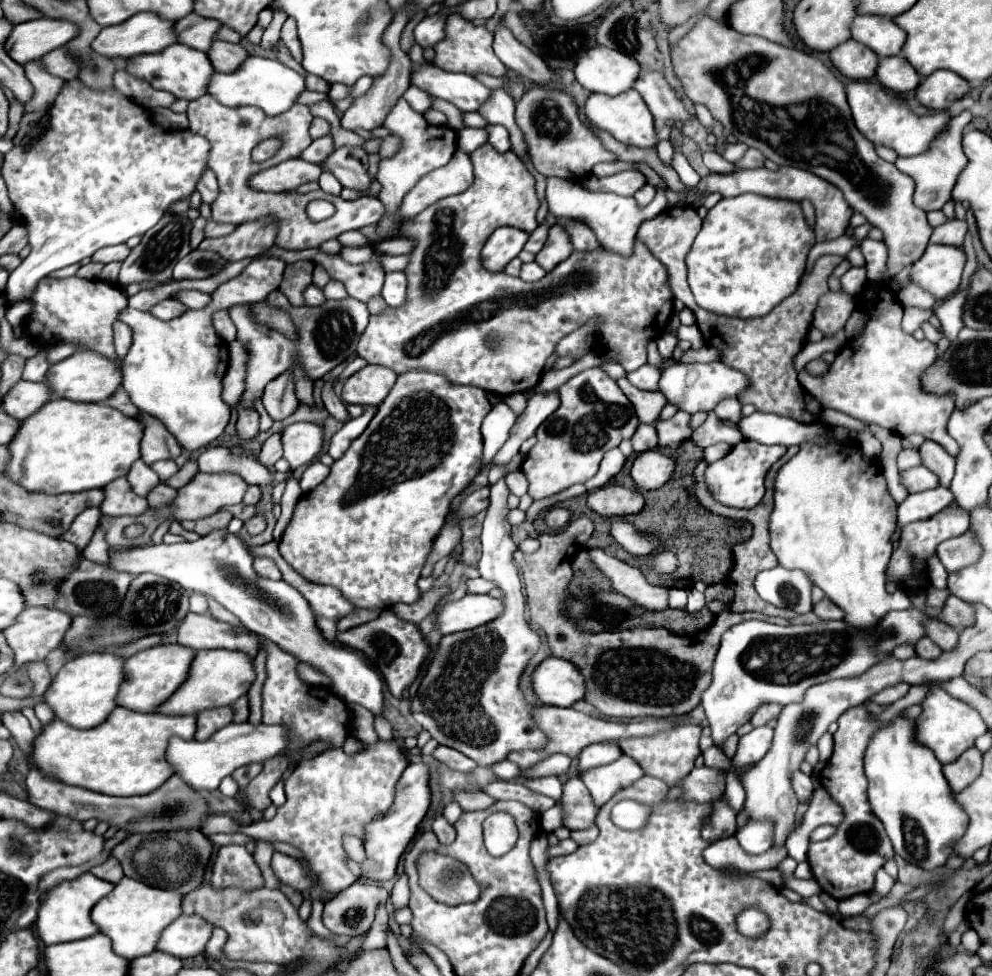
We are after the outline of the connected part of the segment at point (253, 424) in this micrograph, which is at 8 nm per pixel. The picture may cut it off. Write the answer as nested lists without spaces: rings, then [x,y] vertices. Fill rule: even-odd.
[[[238,403],[236,405],[238,409],[238,423],[236,423],[236,429],[238,429],[238,435],[242,439],[252,439],[260,429],[258,429],[258,413],[248,407],[248,411],[244,411],[244,407]]]

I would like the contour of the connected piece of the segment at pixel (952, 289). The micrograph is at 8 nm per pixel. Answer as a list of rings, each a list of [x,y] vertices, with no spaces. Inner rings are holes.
[[[928,245],[926,253],[912,265],[910,281],[934,295],[936,301],[944,301],[956,293],[962,277],[966,255],[958,247]]]

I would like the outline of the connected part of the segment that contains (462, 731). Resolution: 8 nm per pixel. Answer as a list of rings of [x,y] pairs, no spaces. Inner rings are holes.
[[[504,479],[490,487],[490,507],[486,509],[484,531],[480,537],[482,557],[478,563],[480,577],[496,583],[496,587],[504,591],[504,611],[494,623],[442,637],[416,697],[410,699],[414,719],[432,735],[432,739],[464,753],[478,765],[504,761],[510,751],[538,749],[546,741],[530,719],[532,705],[524,701],[518,689],[522,671],[540,647],[540,637],[524,619],[522,583],[518,569],[512,563],[516,545],[510,539],[512,525],[506,521],[508,495],[510,491]]]

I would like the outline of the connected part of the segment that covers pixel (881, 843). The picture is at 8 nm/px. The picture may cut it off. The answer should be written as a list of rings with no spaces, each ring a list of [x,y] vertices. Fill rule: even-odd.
[[[862,705],[844,711],[838,719],[838,731],[834,733],[834,753],[819,775],[822,787],[842,807],[844,819],[836,827],[836,833],[832,837],[828,837],[826,841],[810,843],[807,858],[820,889],[838,901],[856,893],[868,893],[872,889],[874,875],[880,867],[884,867],[886,857],[894,857],[894,849],[882,827],[882,821],[872,813],[868,805],[868,783],[862,769],[864,749],[878,727],[882,727],[882,723],[868,721],[868,711]]]

